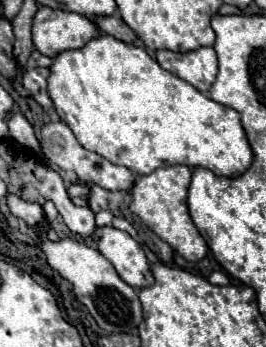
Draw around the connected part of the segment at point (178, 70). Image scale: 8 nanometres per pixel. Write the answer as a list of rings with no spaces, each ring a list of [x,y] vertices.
[[[201,47],[189,53],[157,51],[157,63],[165,71],[191,83],[201,93],[209,91],[217,75],[217,55],[213,47]]]

